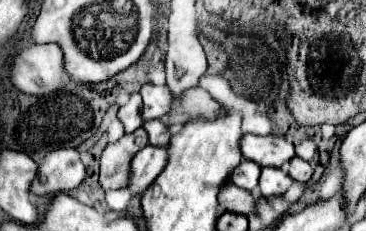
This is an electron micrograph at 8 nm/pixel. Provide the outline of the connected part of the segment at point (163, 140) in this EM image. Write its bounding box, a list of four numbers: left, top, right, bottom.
[142,119,170,145]

